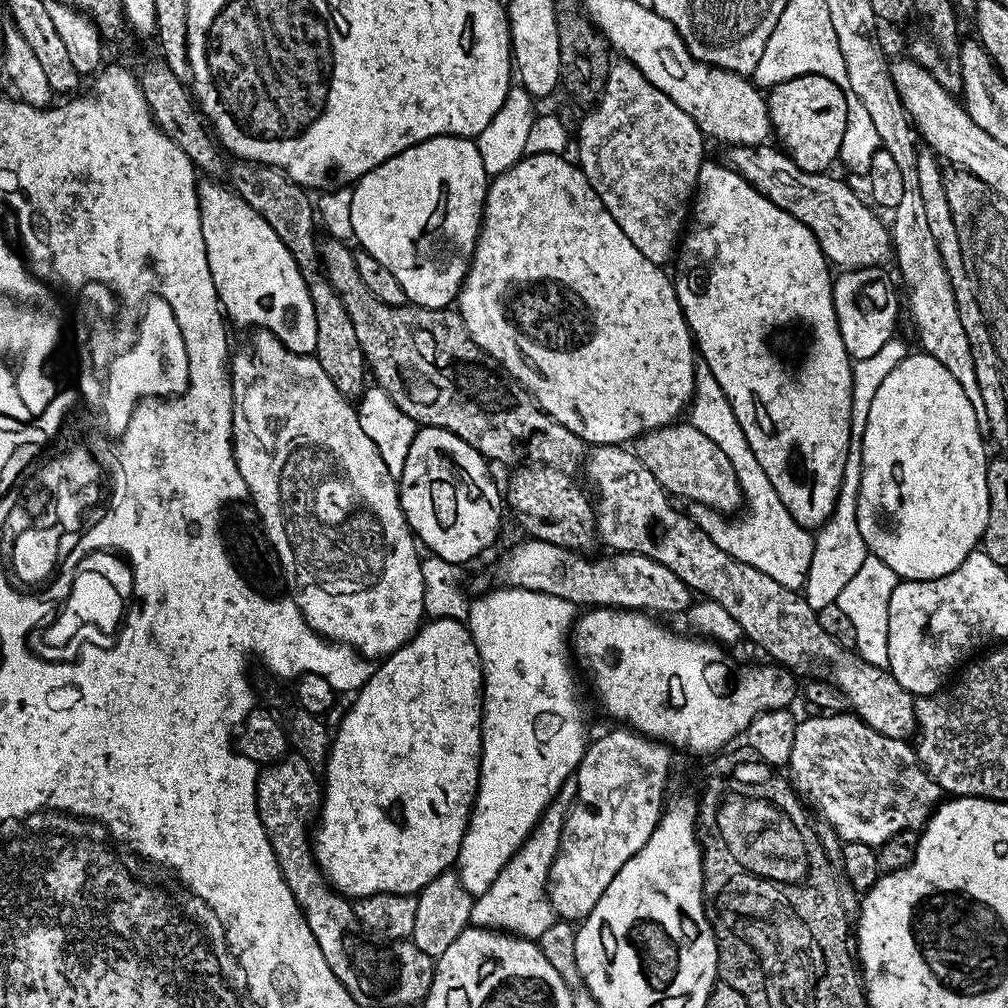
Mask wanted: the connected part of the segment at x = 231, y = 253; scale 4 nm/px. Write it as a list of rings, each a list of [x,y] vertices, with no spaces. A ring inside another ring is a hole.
[[[212,178],[199,181],[200,221],[202,222],[202,242],[206,246],[206,258],[210,266],[210,278],[214,278],[216,293],[221,309],[232,320],[240,324],[257,324],[260,330],[267,330],[287,346],[291,352],[312,354],[316,351],[316,319],[314,302],[308,293],[306,282],[300,268],[294,262],[286,242],[274,234],[270,222],[258,214],[237,192],[233,192],[227,183],[221,184]]]

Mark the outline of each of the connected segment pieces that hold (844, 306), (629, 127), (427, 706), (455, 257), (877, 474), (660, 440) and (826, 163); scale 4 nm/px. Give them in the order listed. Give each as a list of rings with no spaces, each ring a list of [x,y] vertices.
[[[853,268],[844,270],[835,277],[832,286],[832,297],[834,298],[834,310],[838,318],[838,326],[842,334],[842,342],[846,346],[849,357],[853,361],[862,358],[870,358],[870,354],[882,350],[886,342],[893,339],[896,328],[896,292],[880,277],[881,269],[874,268]]]
[[[617,59],[608,69],[606,86],[600,91],[595,104],[580,120],[580,129],[574,132],[574,152],[580,169],[586,174],[594,194],[602,198],[602,206],[610,210],[614,222],[622,226],[622,234],[638,246],[638,251],[650,262],[661,266],[667,265],[677,255],[678,241],[686,228],[690,216],[690,205],[696,191],[696,179],[700,168],[706,163],[704,144],[706,137],[700,127],[658,86],[651,84],[642,72],[629,60]]]
[[[432,618],[416,632],[409,644],[402,645],[383,661],[384,664],[373,671],[360,691],[355,693],[348,713],[334,728],[332,749],[328,751],[328,781],[322,784],[322,803],[318,813],[318,823],[314,828],[314,851],[316,864],[320,867],[329,884],[341,896],[359,898],[374,894],[398,894],[416,896],[438,874],[449,871],[455,865],[460,853],[460,843],[468,829],[468,815],[472,813],[472,803],[480,785],[480,718],[484,711],[484,671],[480,668],[480,655],[472,641],[472,633],[458,620]]]
[[[435,136],[402,150],[356,181],[350,198],[350,222],[354,222],[354,240],[365,248],[394,278],[417,308],[447,308],[459,297],[460,288],[472,262],[480,223],[484,220],[484,199],[490,177],[482,166],[475,139],[463,136]]]
[[[916,350],[913,356],[905,355],[878,386],[860,443],[862,474],[854,526],[862,533],[869,553],[886,562],[900,580],[933,580],[950,574],[983,541],[990,510],[986,490],[990,453],[984,449],[983,439],[982,422],[970,406],[966,390],[958,386],[958,378],[938,358],[927,352]]]
[[[690,422],[680,423],[664,424],[636,437],[636,457],[650,474],[654,474],[654,478],[658,478],[669,496],[681,496],[684,502],[704,504],[721,514],[735,513],[744,503],[744,492],[740,489],[738,474],[734,474],[734,466],[730,466],[730,458],[726,458],[726,454],[722,454],[720,447],[710,442],[702,430]]]
[[[799,76],[775,84],[767,93],[768,117],[772,123],[775,139],[780,139],[783,151],[799,168],[807,172],[828,172],[831,164],[837,163],[842,134],[846,134],[846,98],[844,91],[825,76]]]

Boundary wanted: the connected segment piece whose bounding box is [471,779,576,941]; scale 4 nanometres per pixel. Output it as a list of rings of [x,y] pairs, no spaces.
[[[575,779],[567,780],[560,787],[560,793],[548,803],[548,808],[526,838],[526,842],[512,855],[510,862],[502,866],[490,888],[473,899],[471,923],[475,927],[539,941],[540,936],[546,934],[552,924],[557,923],[555,907],[548,901],[548,875],[560,849],[564,820],[575,803]]]

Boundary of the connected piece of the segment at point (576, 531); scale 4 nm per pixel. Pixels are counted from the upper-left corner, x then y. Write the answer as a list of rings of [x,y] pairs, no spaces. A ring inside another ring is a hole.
[[[524,466],[519,469],[520,489],[513,494],[512,500],[516,503],[516,520],[525,528],[527,535],[534,540],[542,542],[554,542],[554,546],[569,548],[575,552],[587,553],[593,543],[597,543],[596,514],[593,501],[572,481],[569,473],[558,472],[555,468],[543,466]]]

